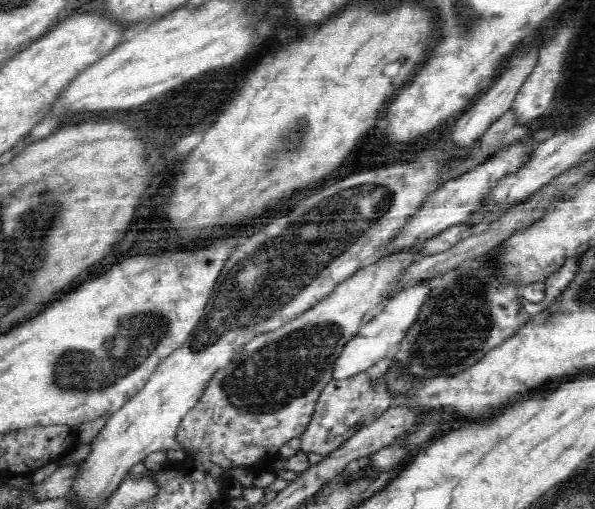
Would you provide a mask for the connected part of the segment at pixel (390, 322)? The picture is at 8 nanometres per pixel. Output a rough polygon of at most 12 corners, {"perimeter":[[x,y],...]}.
{"perimeter":[[431,281],[401,289],[341,350],[334,379],[384,365],[427,301]]}

